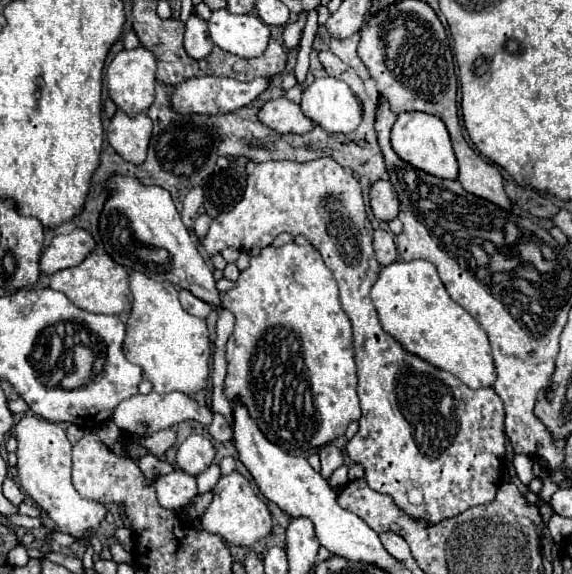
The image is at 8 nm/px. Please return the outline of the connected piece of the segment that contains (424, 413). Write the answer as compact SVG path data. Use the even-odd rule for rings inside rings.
M321 157L321 159L315 159L315 161L307 161L307 163L295 163L295 161L265 161L265 163L259 163L259 165L255 165L255 171L247 177L247 187L245 187L243 199L229 213L219 215L219 217L213 219L213 223L209 227L209 233L207 233L207 237L203 239L201 245L207 249L209 255L215 255L215 253L223 251L225 247L233 247L237 251L249 251L253 247L267 247L267 245L271 245L273 239L279 233L303 235L321 253L325 265L329 267L329 271L333 273L337 285L339 285L341 307L343 307L343 311L347 313L347 317L349 317L349 321L353 325L353 347L355 347L355 363L357 363L357 377L359 377L357 395L359 395L359 401L361 401L361 413L363 415L359 419L359 431L357 431L357 435L347 443L347 455L349 455L351 461L355 461L355 463L359 463L359 465L365 467L365 483L373 491L389 495L395 501L395 505L401 511L405 511L407 517L411 517L411 519L423 519L423 521L429 521L429 523L439 523L443 519L455 517L455 515L467 511L473 505L493 503L495 495L497 495L499 479L501 479L501 459L505 455L505 429L503 429L503 417L505 417L505 413L503 413L501 399L497 397L497 393L493 393L491 387L487 387L487 389L475 389L475 391L469 389L465 383L461 383L451 373L445 373L445 371L437 369L435 365L423 361L421 357L405 351L395 337L391 337L389 333L383 331L383 327L379 323L379 317L377 317L377 311L373 307L373 301L369 297L369 291L371 291L373 283L377 281L377 277L379 277L381 265L379 265L379 261L375 257L375 251L373 251L373 227L371 227L371 221L367 219L367 211L365 211L365 203L363 203L363 195L361 195L361 185L355 179L355 175L351 171L347 171L345 167L341 167L333 157Z

